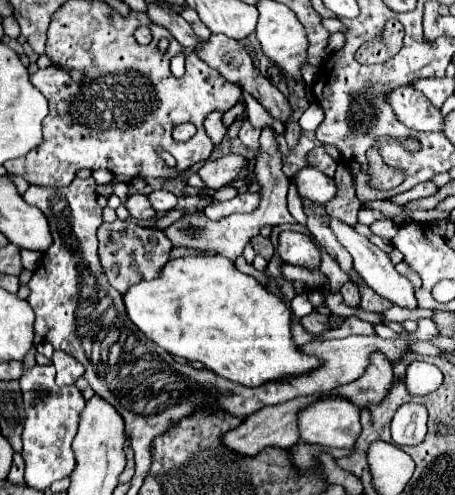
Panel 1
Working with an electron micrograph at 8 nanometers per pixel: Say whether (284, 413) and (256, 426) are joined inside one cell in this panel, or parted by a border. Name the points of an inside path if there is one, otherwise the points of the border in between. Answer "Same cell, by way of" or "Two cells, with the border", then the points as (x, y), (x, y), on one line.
Same cell, by way of (270, 421)

